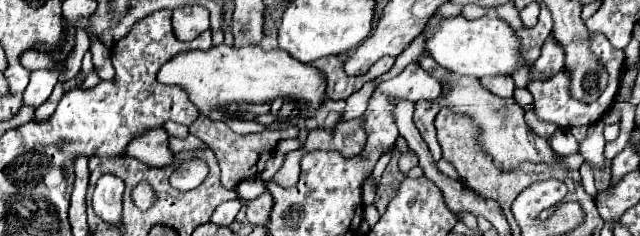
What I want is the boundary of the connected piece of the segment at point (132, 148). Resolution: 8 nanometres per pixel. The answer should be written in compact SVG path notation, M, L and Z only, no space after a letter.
M158 128L152 132L144 132L128 144L128 156L156 168L166 168L174 164L174 152L168 146L166 130Z

